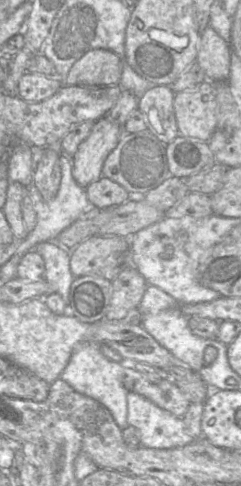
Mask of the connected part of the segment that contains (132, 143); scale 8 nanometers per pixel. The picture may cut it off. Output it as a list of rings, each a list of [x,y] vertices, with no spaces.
[[[149,131],[123,133],[115,149],[107,156],[102,168],[102,176],[123,186],[129,194],[142,193],[156,188],[171,175],[166,147],[164,143]]]

